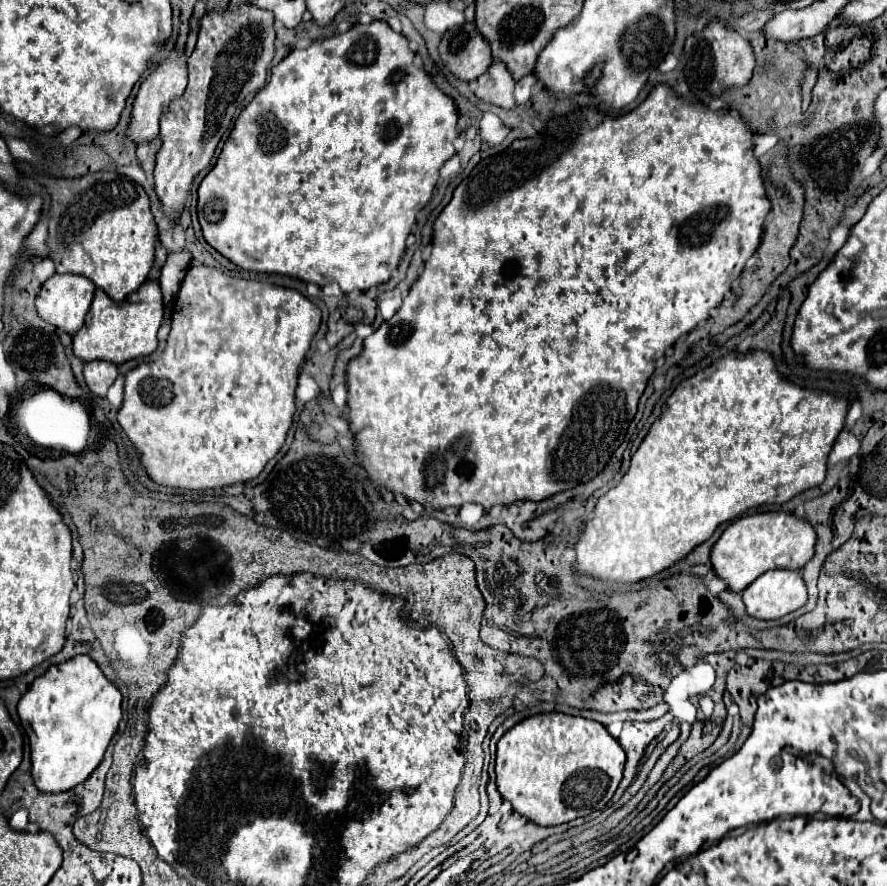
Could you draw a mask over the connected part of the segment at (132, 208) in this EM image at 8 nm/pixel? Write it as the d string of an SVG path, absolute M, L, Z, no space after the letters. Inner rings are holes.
M96 172L78 180L40 178L40 182L52 194L52 220L46 244L50 250L48 256L56 262L56 272L88 276L114 302L120 302L128 294L138 290L154 266L154 254L158 244L158 228L150 212L150 198L144 188L118 172Z

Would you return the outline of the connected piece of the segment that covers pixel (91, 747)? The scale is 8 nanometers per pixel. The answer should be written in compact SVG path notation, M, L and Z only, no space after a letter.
M78 654L40 674L22 696L18 714L32 748L36 788L40 792L66 792L82 784L102 762L122 720L122 694L88 654Z

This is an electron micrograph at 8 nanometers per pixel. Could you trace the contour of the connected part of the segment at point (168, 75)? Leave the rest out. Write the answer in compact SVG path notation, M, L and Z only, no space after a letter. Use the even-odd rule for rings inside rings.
M176 48L168 54L168 58L164 58L160 64L156 64L156 68L152 70L152 74L140 84L138 96L134 100L134 108L132 108L132 124L128 128L128 136L140 144L140 142L148 142L154 136L158 136L158 120L160 116L166 112L168 104L172 102L172 98L180 96L186 90L188 84L188 64L186 64L186 54L184 50L178 52Z

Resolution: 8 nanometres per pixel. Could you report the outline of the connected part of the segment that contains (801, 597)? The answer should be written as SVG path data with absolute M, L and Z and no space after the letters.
M776 568L754 580L744 590L742 598L750 616L776 620L802 608L808 600L808 594L798 570Z

